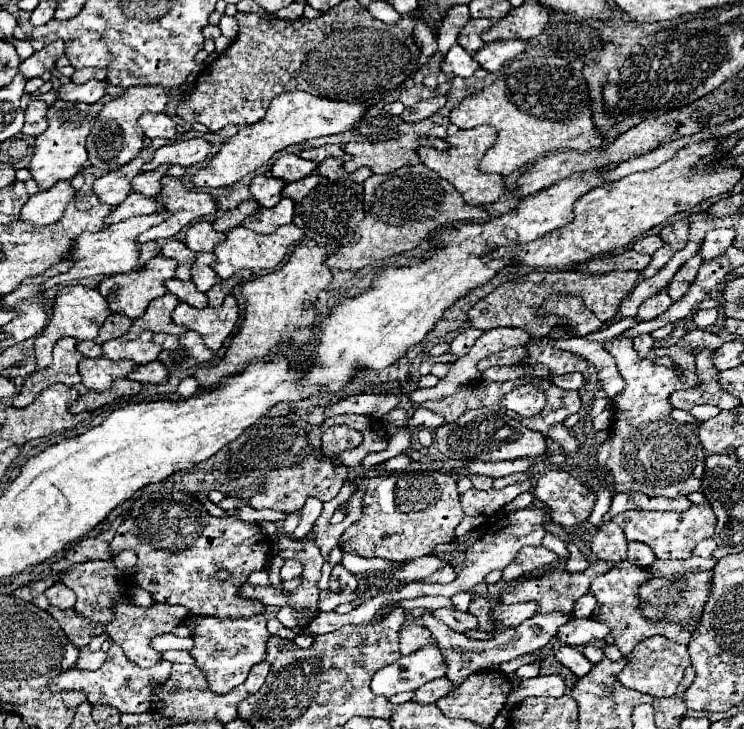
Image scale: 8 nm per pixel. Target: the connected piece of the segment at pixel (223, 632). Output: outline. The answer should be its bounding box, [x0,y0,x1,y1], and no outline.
[190,615,268,693]

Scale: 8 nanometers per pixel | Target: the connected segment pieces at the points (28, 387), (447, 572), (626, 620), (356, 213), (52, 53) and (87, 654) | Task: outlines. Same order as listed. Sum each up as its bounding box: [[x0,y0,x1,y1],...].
[[12,339,84,407],[424,567,456,583],[589,561,696,655],[282,173,364,251],[20,39,66,79],[76,647,106,669]]

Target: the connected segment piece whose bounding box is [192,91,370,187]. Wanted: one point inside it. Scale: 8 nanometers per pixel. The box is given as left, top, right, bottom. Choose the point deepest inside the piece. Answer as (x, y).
(293, 117)

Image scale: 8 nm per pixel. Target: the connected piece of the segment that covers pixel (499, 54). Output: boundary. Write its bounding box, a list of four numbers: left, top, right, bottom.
[474,41,526,73]

